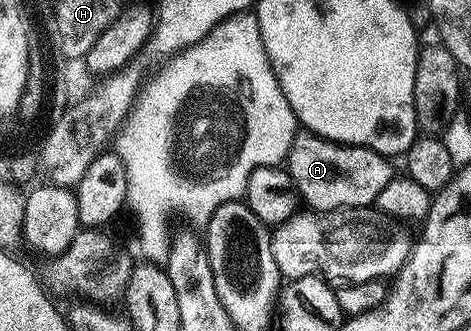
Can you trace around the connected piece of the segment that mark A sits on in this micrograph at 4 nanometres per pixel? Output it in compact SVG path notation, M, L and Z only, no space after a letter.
M308 130L298 131L287 157L287 171L298 197L305 200L310 209L315 212L335 211L340 208L368 209L377 199L377 195L393 179L395 169L392 168L390 157L380 156L375 150L364 148L358 144L336 144L326 140L324 136L316 136Z

